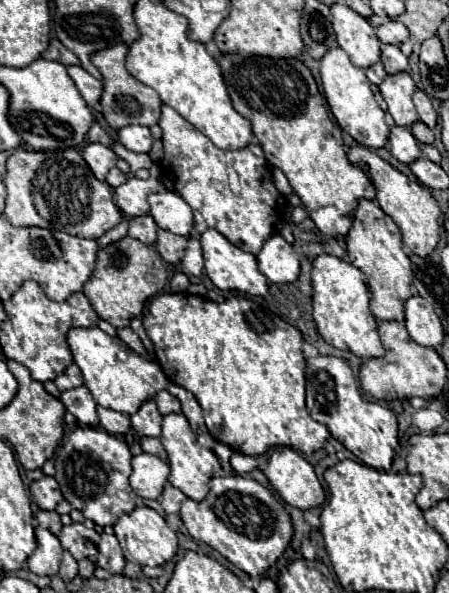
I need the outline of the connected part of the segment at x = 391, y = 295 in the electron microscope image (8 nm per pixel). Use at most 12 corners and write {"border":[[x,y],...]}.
{"border":[[360,199],[346,237],[370,311],[402,321],[412,267],[398,225]]}

